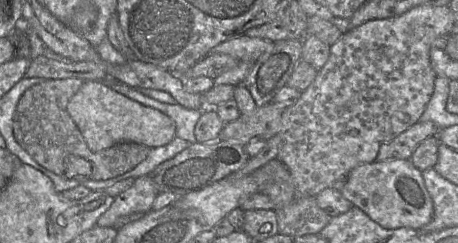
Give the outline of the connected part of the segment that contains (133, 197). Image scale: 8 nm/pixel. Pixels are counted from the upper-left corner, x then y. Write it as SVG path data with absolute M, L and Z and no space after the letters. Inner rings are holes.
M149 175L136 178L129 189L114 197L113 204L100 216L97 225L113 227L119 217L139 212L150 212L158 194L159 192Z

